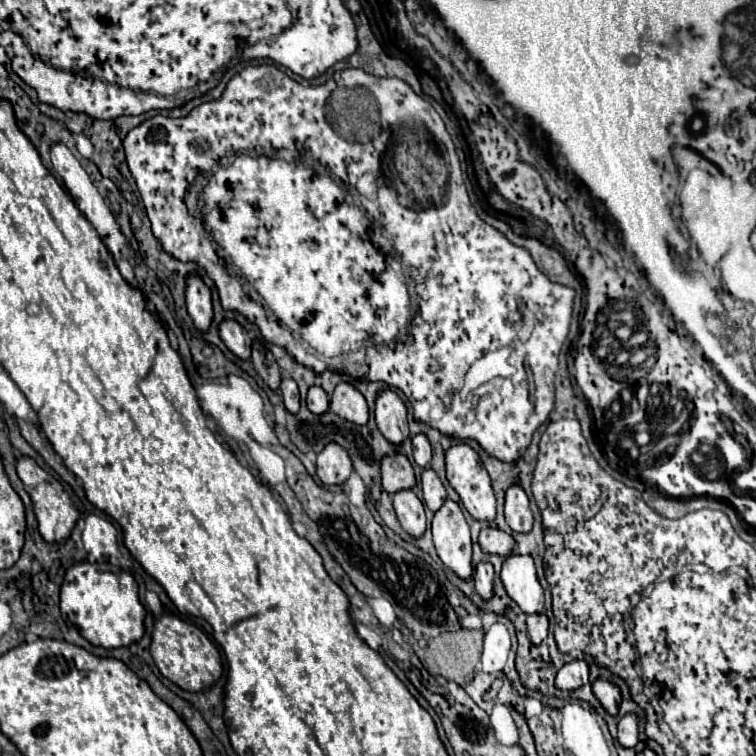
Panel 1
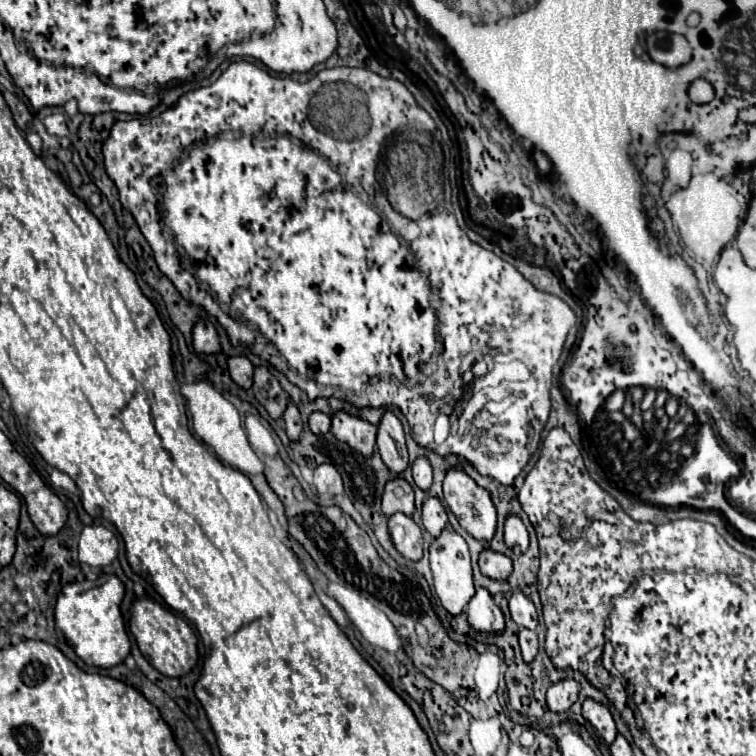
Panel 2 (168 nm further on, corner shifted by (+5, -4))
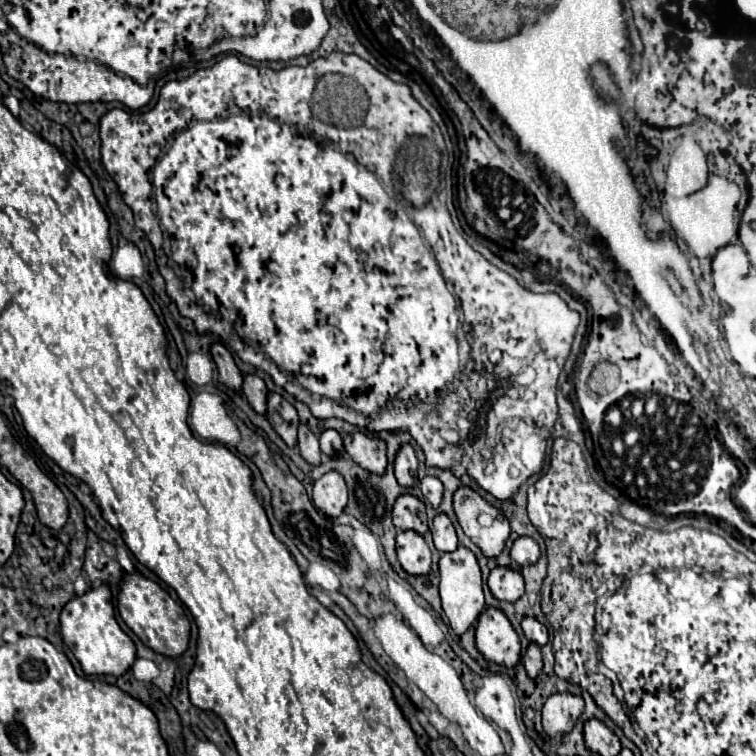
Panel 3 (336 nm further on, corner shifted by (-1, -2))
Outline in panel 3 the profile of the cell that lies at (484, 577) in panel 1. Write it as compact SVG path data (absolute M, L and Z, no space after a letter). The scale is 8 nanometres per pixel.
M485 608L475 632L477 650L487 662L513 668L521 662L521 642L507 616L497 608Z

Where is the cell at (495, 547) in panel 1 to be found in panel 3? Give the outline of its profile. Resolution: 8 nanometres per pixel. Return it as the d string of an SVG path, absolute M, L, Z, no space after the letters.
M497 566L491 572L487 584L489 584L491 594L503 602L517 602L525 592L521 574L511 568L503 568L503 566Z

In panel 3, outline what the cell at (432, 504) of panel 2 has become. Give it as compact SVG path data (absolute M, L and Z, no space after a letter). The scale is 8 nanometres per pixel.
M437 514L435 520L433 520L433 542L435 542L435 548L445 554L445 552L455 552L457 546L459 546L459 540L457 540L457 534L455 534L455 528L451 524L451 520L445 516L445 514Z

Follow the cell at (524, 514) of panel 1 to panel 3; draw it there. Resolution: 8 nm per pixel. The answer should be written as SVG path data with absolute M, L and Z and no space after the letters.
M519 538L513 542L511 560L517 566L531 566L539 560L539 556L541 556L541 552L539 552L539 546L533 538Z

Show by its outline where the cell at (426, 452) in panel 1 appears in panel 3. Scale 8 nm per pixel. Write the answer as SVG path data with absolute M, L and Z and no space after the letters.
M425 476L425 478L421 480L419 488L421 488L423 496L431 502L431 506L433 506L433 508L439 508L441 498L443 498L443 484L441 484L437 478L433 478L433 476Z

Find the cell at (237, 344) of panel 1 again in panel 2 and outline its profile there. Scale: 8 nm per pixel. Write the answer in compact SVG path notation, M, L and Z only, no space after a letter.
M229 356L227 358L227 364L229 364L229 372L231 372L231 378L243 386L243 388L249 388L251 386L251 380L253 380L253 364L247 356Z

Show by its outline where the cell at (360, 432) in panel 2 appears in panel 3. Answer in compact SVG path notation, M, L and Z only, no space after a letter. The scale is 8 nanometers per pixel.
M361 432L345 436L345 450L355 464L363 470L383 476L387 470L387 456L385 456L385 442L379 438L369 438Z

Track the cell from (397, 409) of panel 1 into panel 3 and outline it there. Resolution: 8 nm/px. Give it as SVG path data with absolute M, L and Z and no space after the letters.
M405 444L397 452L395 476L397 476L399 486L415 488L419 484L419 478L417 478L417 456L415 456L415 450L411 448L411 444Z

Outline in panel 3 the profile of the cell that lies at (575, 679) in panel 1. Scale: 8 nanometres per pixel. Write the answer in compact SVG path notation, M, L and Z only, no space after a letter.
M553 694L543 706L543 730L547 736L563 736L575 728L575 722L585 712L581 696Z

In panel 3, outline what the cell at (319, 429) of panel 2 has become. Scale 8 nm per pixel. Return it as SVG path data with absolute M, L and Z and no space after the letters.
M323 430L323 434L319 436L321 442L321 450L323 454L335 458L335 456L345 456L345 448L343 448L343 440L339 436L339 432L335 430Z

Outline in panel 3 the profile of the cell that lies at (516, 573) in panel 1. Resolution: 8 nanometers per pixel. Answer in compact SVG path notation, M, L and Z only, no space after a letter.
M523 618L521 628L523 628L527 640L531 640L531 642L535 642L539 646L545 646L547 644L547 640L549 640L547 628L541 622L537 622L535 618Z

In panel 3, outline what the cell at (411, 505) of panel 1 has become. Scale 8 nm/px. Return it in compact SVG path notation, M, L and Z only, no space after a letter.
M411 530L397 534L397 558L401 568L411 576L425 576L431 572L429 546Z

